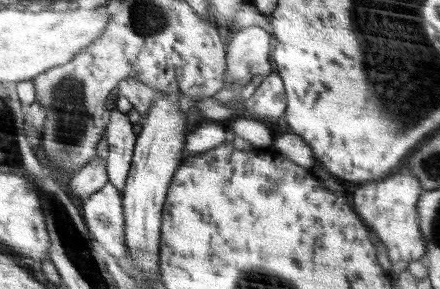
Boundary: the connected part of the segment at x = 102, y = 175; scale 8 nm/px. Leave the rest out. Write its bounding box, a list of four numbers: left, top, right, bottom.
[68,155,108,201]

